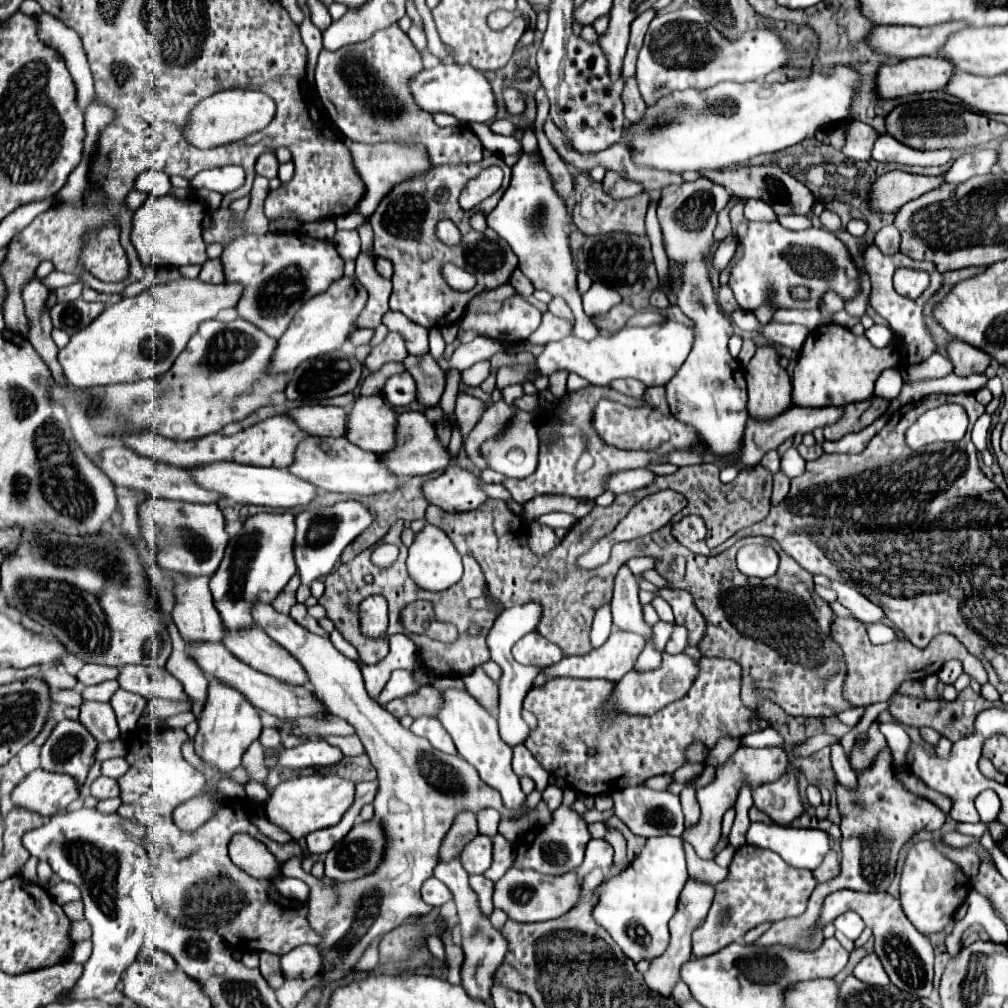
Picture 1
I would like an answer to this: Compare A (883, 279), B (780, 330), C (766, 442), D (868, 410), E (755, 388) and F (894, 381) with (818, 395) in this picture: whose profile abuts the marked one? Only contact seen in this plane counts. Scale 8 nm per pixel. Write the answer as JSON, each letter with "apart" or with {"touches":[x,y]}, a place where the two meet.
{"A":{"touches":[900,353]},"B":{"touches":[804,341]},"C":{"touches":[817,407]},"D":{"touches":[859,400]},"E":{"touches":[791,391]},"F":{"touches":[880,375]}}

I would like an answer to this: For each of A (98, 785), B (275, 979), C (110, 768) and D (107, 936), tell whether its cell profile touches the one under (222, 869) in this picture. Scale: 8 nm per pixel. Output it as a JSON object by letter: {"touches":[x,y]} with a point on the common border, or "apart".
{"A":{"touches":[118,787]},"B":{"touches":[271,952]},"C":{"touches":[124,773]},"D":{"touches":[141,824]}}

